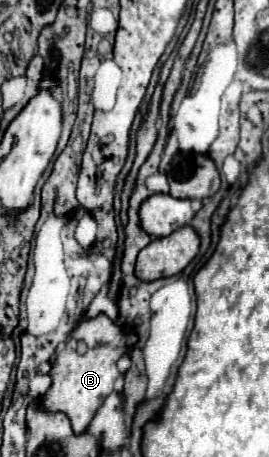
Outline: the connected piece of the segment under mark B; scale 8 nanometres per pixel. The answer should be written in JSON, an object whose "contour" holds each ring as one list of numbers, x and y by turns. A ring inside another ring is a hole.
{"contour":[[98,315,90,321,80,323,52,363,52,369,48,373,52,377,52,385,42,397,42,407,46,411,66,413,72,423,72,431,76,435,84,433,102,401,112,393,114,381,120,375,116,369,116,361,132,347,132,341,136,341,136,337,132,337,132,333,124,333,124,329,120,329,106,315],[78,341,84,341,88,345,86,355,76,353]]}

